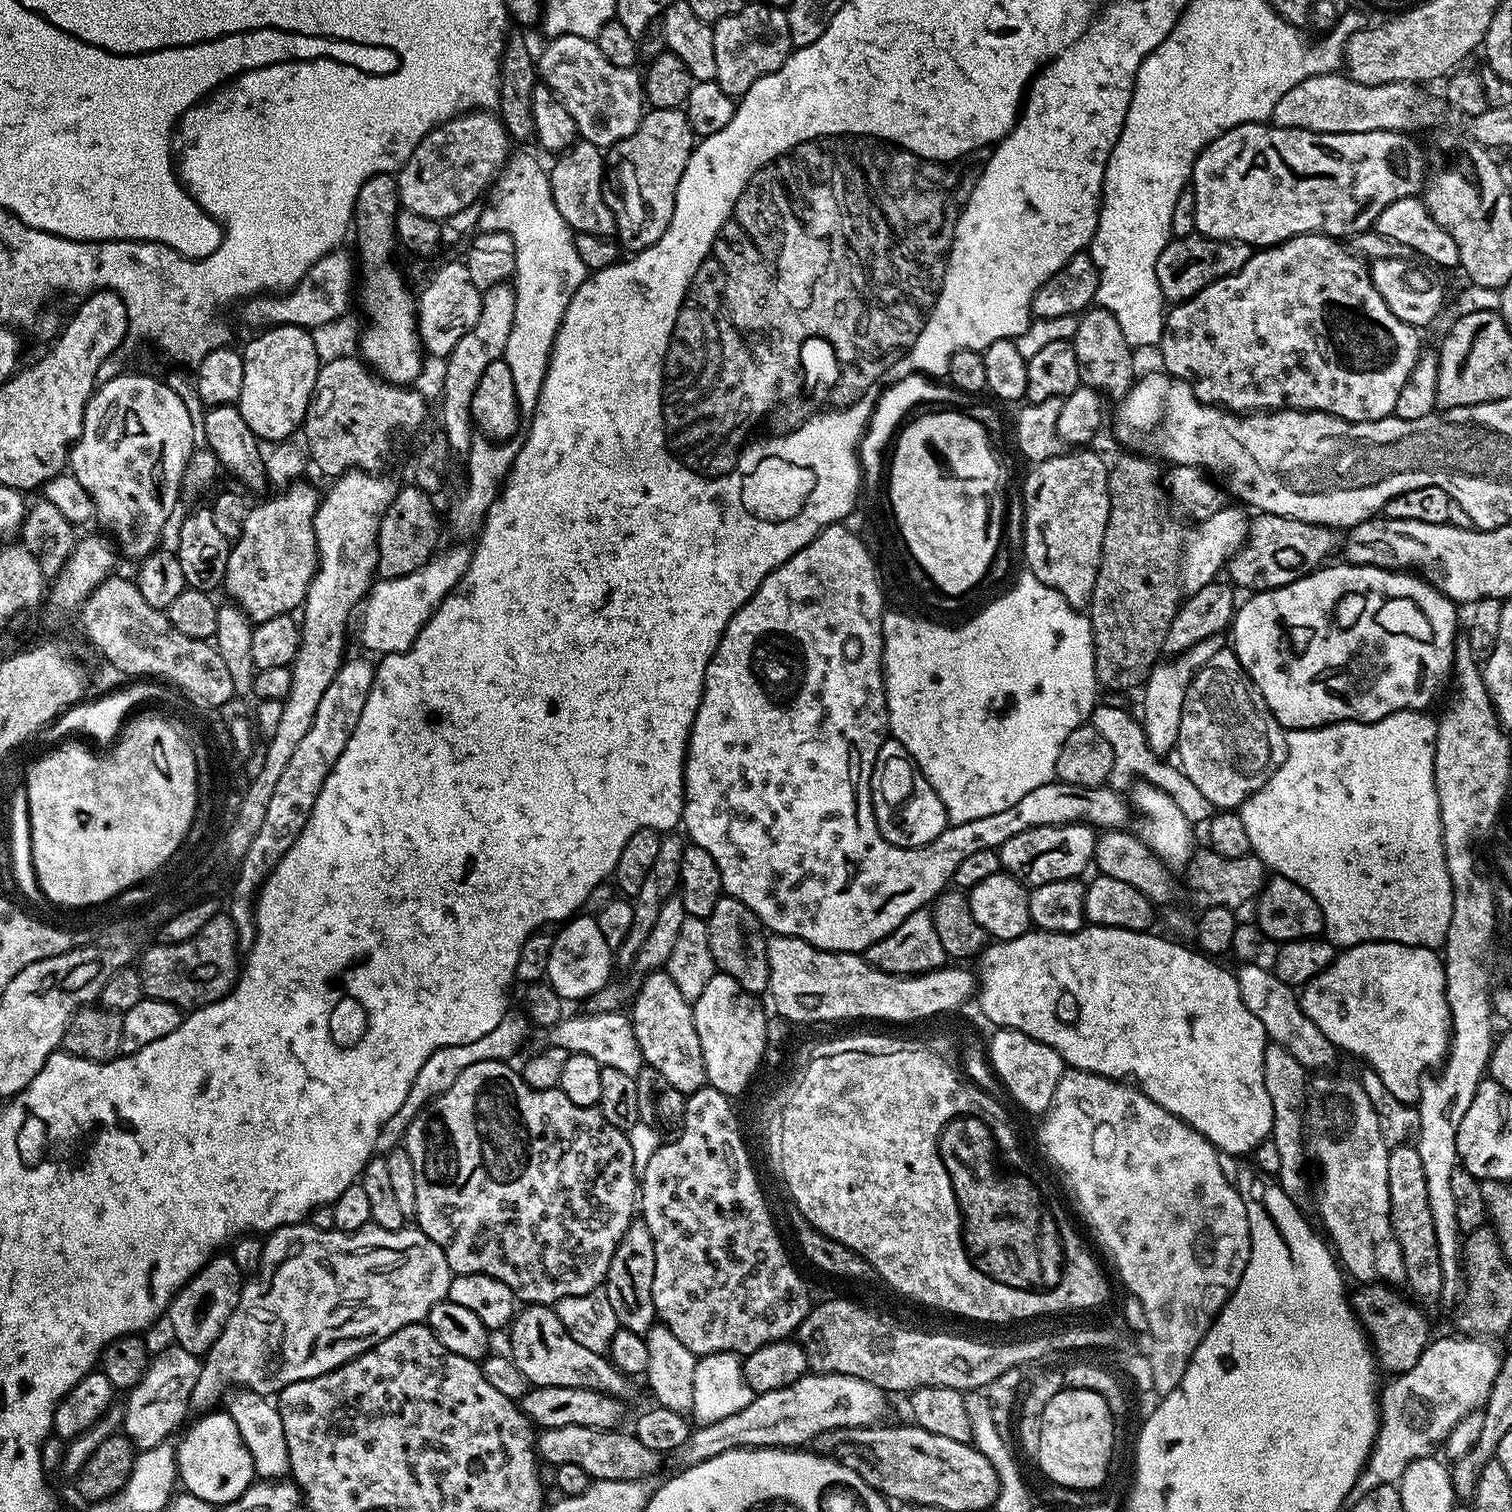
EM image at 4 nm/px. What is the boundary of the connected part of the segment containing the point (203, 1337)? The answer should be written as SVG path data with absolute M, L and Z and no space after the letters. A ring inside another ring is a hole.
M217 1254L176 1291L176 1297L168 1304L166 1321L172 1327L172 1336L176 1339L173 1341L183 1352L200 1358L212 1349L224 1332L230 1314L234 1314L234 1306L238 1306L241 1287L242 1274L232 1255Z

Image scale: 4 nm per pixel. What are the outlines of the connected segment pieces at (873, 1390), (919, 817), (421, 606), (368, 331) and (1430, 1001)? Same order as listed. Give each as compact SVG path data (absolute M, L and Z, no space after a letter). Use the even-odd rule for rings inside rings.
M817 1372L790 1382L778 1390L753 1395L746 1410L722 1418L722 1422L702 1424L691 1429L679 1455L692 1462L709 1460L735 1448L791 1448L805 1445L812 1437L835 1428L867 1428L881 1423L886 1394L862 1378L846 1374Z
M891 738L885 739L884 745L878 750L876 765L872 768L872 805L878 830L891 844L899 848L926 846L934 842L934 838L938 838L950 823L946 810L942 806L942 798L938 798L934 786L930 786L930 782L920 772L920 767L910 758L906 746Z
M460 547L464 548L437 551L428 563L410 574L389 580L380 578L373 583L358 609L360 640L370 651L375 654L405 652L414 638L418 638L422 626L426 626L434 610L448 597L448 593L456 587L470 566L472 548Z
M393 173L374 174L374 178L362 182L356 199L354 233L358 253L358 304L360 300L368 321L362 324L358 336L358 352L380 379L408 386L419 378L426 356L420 342L420 328L416 325L414 292L404 285L404 276L392 261L392 255L398 252L396 213L401 208L400 191Z
M1371 940L1343 949L1333 960L1336 968L1336 992L1344 992L1344 1020L1348 1020L1348 1040L1342 1045L1345 1053L1365 1060L1386 1082L1386 1090L1407 1104L1416 1104L1420 1098L1420 1086L1427 1068L1436 1070L1448 1055L1452 1038L1452 1011L1446 996L1446 974L1441 953L1435 948L1399 944L1393 940ZM1356 1024L1364 1032L1364 1048L1352 1052L1352 1036L1356 1036Z

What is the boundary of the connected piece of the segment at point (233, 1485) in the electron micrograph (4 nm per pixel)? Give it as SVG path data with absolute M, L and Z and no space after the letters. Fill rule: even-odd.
M209 1410L196 1419L200 1420L193 1419L187 1425L189 1432L175 1445L179 1483L183 1491L208 1500L213 1506L229 1504L254 1483L256 1471L250 1450L246 1450L246 1442L242 1442L242 1434L238 1434L238 1426L234 1426L234 1418L227 1410Z

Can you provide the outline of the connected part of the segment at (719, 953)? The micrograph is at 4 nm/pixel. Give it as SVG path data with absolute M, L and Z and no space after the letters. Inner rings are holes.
M722 896L714 910L709 914L708 929L710 930L710 954L714 954L714 962L719 971L725 972L742 990L753 994L764 994L768 990L768 979L770 978L770 966L768 965L768 941L766 939L765 929L762 927L760 919L742 902L738 902L729 896Z

